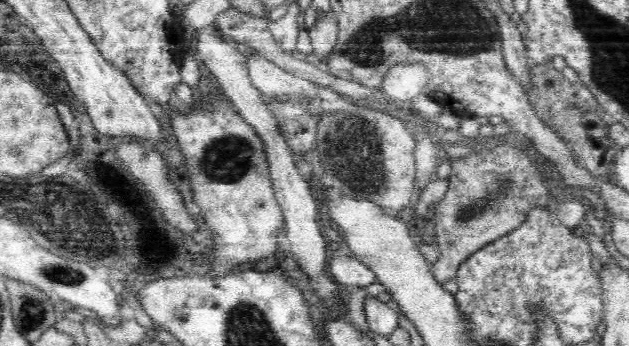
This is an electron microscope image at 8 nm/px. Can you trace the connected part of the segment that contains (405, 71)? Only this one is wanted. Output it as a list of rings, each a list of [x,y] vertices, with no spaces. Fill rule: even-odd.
[[[420,62],[411,64],[393,64],[383,76],[382,91],[397,104],[406,106],[415,98],[426,92],[427,69]]]

